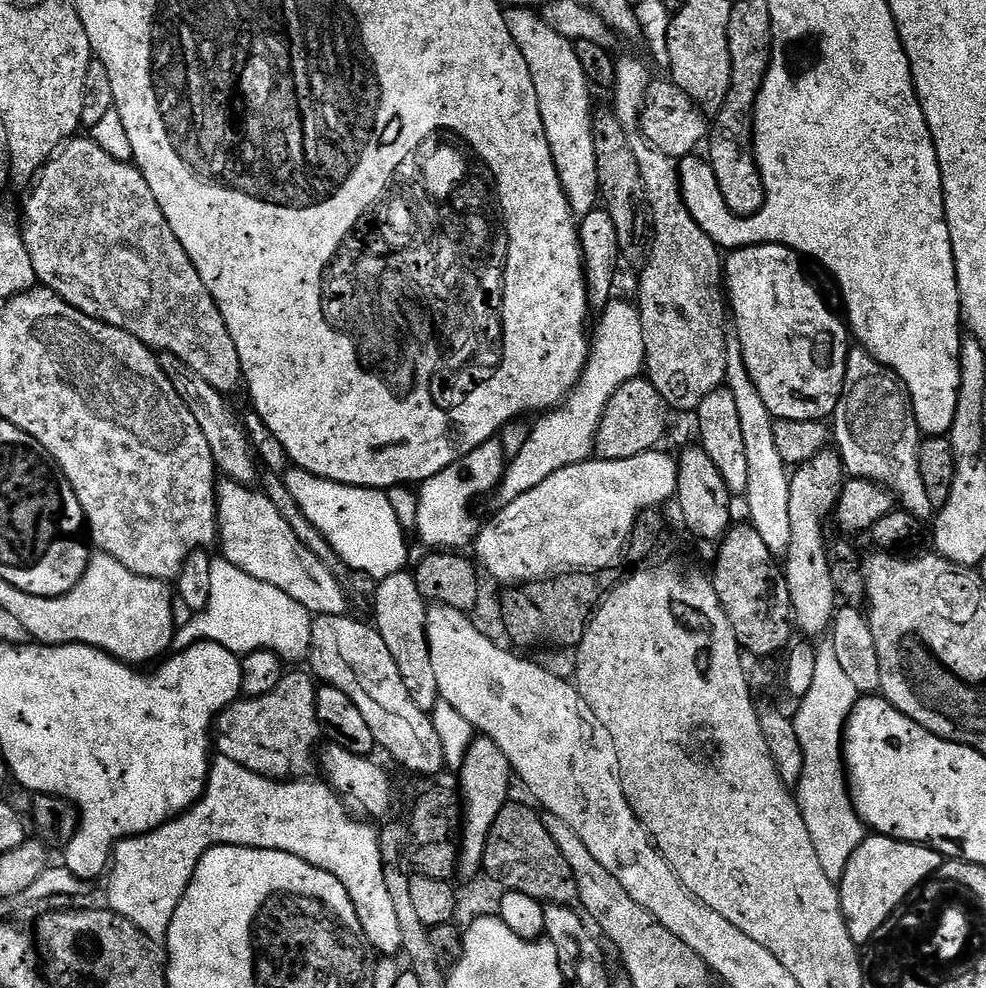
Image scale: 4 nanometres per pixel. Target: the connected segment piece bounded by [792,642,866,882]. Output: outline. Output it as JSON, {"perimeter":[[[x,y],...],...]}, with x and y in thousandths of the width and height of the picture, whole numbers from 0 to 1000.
{"perimeter":[[[842,650],[833,651],[828,657],[826,670],[826,691],[815,704],[810,705],[811,713],[805,720],[803,730],[805,739],[809,741],[809,751],[813,751],[813,787],[806,795],[805,805],[807,815],[811,817],[813,832],[817,834],[817,841],[822,844],[822,852],[826,854],[826,861],[830,864],[830,873],[834,877],[838,889],[852,892],[858,881],[858,872],[870,860],[870,856],[878,849],[876,833],[864,818],[864,812],[858,797],[858,778],[856,776],[856,736],[860,733],[862,723],[866,719],[870,707],[868,695],[862,691],[862,686],[855,680],[850,671],[850,662],[846,662],[846,654]]]}

